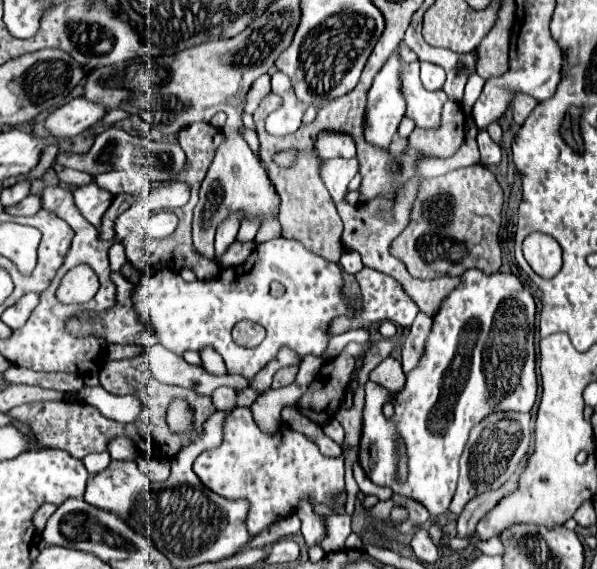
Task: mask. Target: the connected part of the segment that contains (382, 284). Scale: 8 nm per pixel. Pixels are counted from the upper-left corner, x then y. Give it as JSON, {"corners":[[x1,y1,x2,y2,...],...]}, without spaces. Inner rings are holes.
{"corners":[[364,267,362,271,356,273,356,281,358,281,358,285,362,289,362,297,364,297,362,305,364,305,364,309,362,309,362,313,356,313,352,319,338,317,332,323,332,327,330,327,330,331,334,335,344,333,344,331,354,329,354,327,362,327,362,325,374,323,374,321,392,321,394,325,402,325,402,327,410,327,412,325,412,321,416,319,420,309,416,307,416,303,412,303,412,299,408,299,408,295,404,295,404,289,400,287,400,283,396,283,396,279,392,279,392,277,384,275,384,273,378,273,374,269]]}

